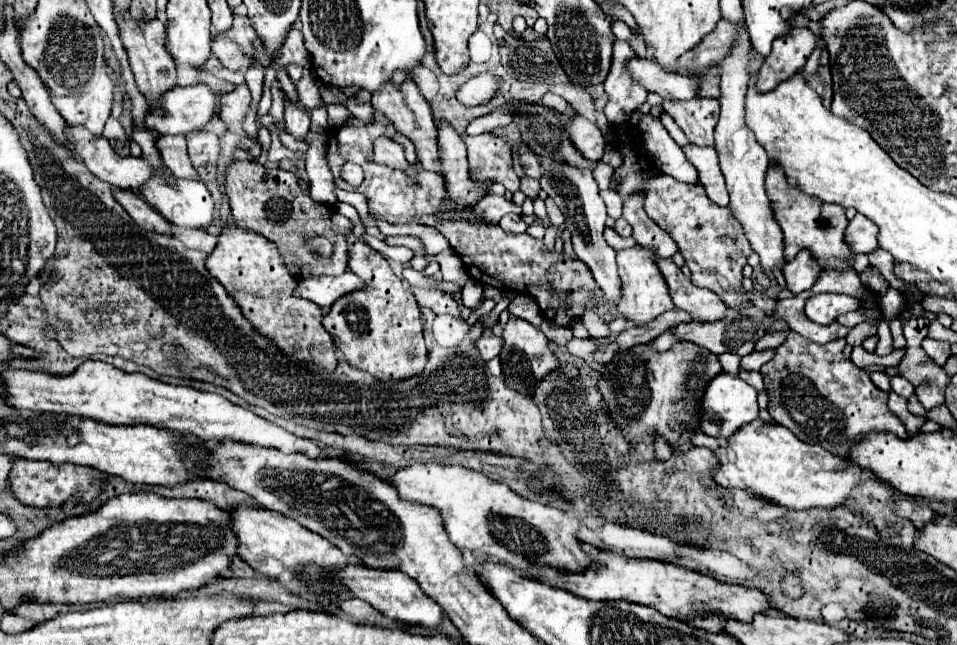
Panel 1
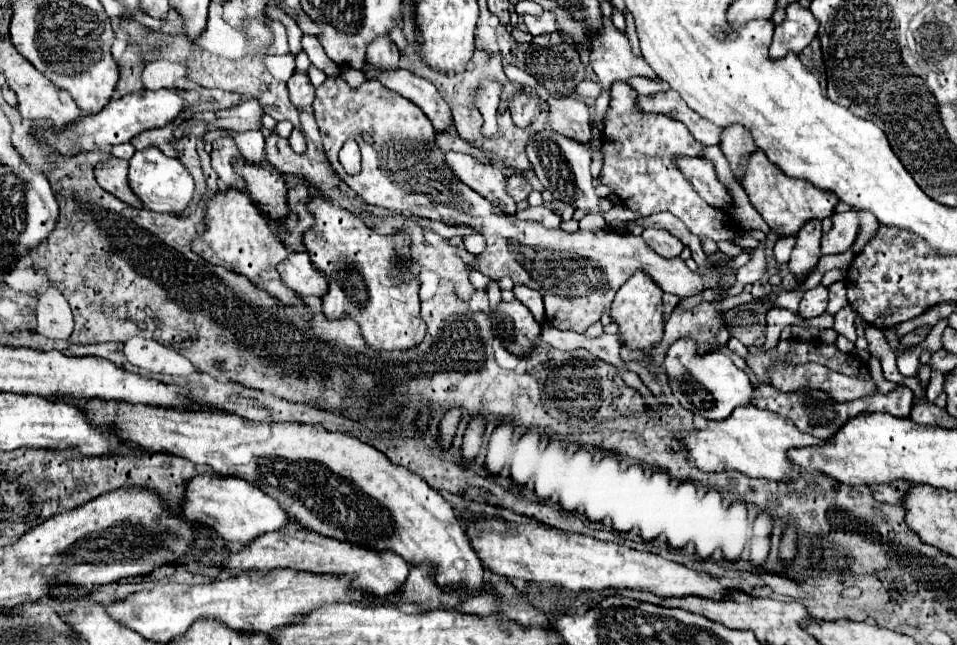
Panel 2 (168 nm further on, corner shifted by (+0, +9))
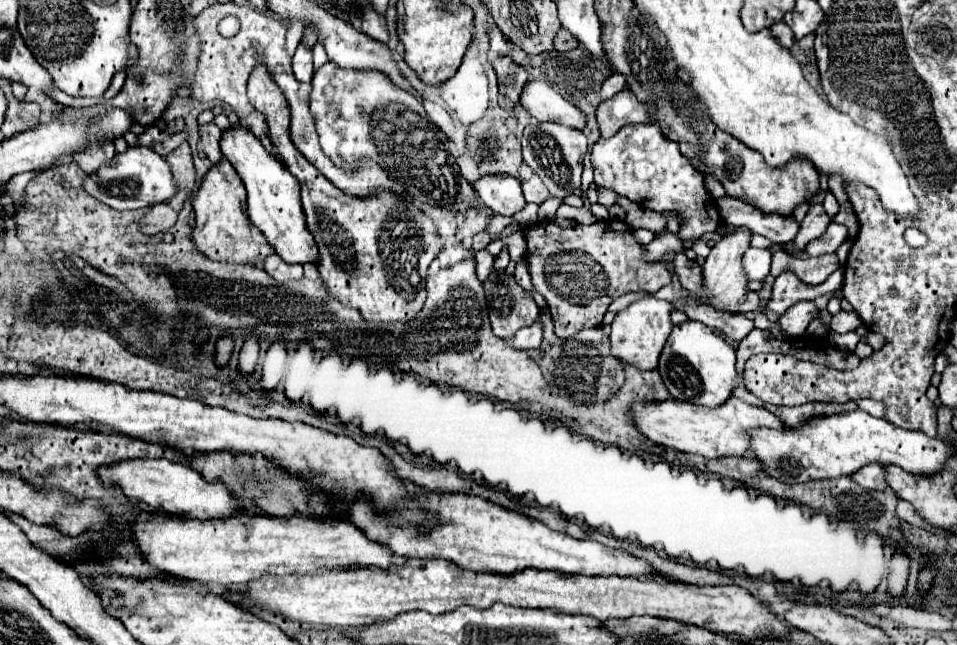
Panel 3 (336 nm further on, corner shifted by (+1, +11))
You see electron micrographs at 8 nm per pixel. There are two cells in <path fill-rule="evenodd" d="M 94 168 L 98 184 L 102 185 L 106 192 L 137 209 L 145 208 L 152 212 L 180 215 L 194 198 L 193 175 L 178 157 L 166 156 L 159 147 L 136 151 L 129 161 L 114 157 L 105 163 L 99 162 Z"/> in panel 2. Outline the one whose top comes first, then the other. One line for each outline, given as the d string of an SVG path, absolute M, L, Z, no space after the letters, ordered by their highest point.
M147 147L136 151L128 163L129 185L133 193L139 196L145 209L157 213L180 215L193 201L195 193L193 175L183 166L178 157L166 156L159 147Z
M114 157L105 163L99 162L94 168L98 184L102 185L106 192L119 197L119 200L123 201L124 204L129 204L137 209L144 208L143 202L139 196L133 193L133 189L129 185L128 160Z

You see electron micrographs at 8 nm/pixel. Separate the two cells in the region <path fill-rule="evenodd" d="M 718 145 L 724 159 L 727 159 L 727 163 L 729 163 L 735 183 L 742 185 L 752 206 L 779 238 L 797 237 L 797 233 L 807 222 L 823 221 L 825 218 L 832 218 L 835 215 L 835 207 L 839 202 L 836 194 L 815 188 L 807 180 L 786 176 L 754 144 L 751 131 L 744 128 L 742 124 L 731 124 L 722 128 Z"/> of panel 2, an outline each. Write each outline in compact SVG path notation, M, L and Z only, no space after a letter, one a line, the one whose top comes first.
M731 124L722 128L719 144L724 159L727 159L735 183L742 185L740 171L754 152L760 150L751 137L751 131L742 124Z
M763 151L754 152L746 166L740 171L742 187L755 210L767 222L769 228L779 238L797 237L797 233L811 220L823 221L835 215L839 198L831 191L815 188L807 180L786 176L775 164L767 159Z

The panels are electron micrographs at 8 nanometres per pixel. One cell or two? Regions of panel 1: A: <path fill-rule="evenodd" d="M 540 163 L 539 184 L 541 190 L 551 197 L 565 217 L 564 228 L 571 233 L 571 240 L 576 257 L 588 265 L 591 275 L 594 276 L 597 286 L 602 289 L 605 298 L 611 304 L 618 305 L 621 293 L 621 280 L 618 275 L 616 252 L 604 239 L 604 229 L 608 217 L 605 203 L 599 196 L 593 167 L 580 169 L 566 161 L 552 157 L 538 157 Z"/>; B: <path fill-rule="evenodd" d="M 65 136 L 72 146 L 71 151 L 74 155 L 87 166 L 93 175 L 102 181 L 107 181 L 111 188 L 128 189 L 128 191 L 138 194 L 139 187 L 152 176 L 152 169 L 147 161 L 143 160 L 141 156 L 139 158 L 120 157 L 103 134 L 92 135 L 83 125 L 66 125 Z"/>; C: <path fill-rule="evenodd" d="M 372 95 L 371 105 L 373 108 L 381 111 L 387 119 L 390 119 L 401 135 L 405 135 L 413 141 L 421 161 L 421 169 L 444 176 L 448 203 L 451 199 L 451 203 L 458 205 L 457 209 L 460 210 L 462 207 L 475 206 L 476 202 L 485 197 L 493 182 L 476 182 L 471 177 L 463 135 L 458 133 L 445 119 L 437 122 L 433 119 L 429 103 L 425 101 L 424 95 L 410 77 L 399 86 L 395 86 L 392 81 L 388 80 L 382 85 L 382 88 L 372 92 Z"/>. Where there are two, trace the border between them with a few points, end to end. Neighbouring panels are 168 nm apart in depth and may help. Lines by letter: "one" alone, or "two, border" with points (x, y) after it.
A: one
B: one
C: two, border (436, 122), (435, 138), (444, 175)

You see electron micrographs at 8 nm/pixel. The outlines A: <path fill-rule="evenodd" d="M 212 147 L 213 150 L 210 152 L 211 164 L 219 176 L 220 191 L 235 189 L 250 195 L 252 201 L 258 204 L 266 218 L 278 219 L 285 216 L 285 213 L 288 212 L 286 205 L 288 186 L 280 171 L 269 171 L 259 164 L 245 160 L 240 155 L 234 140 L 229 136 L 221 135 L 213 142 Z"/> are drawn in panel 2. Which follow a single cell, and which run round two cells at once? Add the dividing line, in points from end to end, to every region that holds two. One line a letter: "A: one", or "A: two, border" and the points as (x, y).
A: two, border (242, 157), (233, 166), (234, 170), (244, 180), (248, 194)

